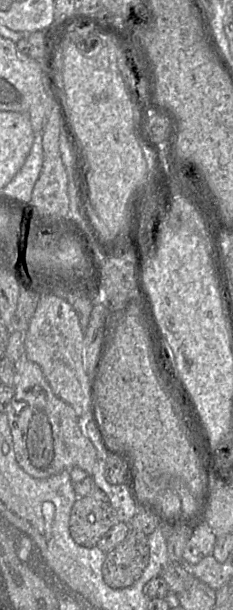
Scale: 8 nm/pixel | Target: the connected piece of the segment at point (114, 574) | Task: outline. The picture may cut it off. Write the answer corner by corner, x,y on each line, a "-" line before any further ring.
130,528
125,539
106,554
102,566
103,579
115,589
129,587
142,576
148,561
147,536

